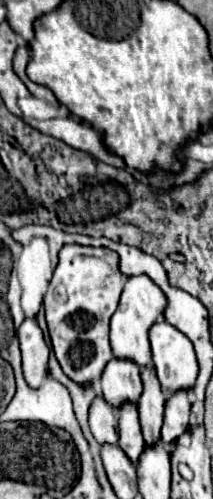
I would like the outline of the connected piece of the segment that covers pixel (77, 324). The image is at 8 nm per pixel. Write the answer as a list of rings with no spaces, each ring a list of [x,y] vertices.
[[[76,243],[62,247],[60,261],[54,269],[48,293],[44,295],[44,309],[54,353],[64,373],[76,383],[88,383],[100,377],[104,363],[112,359],[108,323],[118,307],[122,287],[124,277],[118,271],[118,255],[114,251]]]

